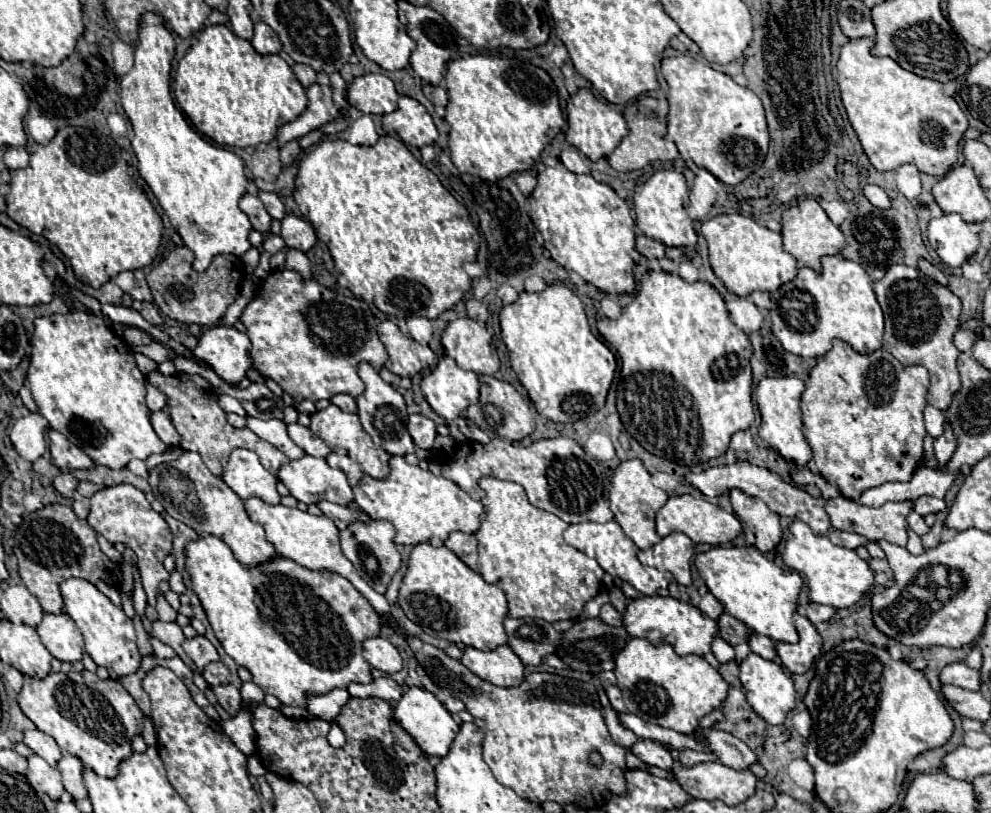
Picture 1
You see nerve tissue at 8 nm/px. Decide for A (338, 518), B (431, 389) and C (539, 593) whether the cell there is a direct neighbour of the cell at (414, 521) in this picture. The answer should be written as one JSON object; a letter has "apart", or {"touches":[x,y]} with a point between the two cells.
{"A":{"touches":[362,510]},"B":"apart","C":{"touches":[481,515]}}

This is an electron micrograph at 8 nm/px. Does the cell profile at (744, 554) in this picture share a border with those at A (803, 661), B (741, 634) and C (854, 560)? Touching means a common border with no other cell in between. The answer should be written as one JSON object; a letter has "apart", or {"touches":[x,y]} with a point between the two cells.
{"A":{"touches":[796,632]},"B":{"touches":[739,620]},"C":{"touches":[798,573]}}

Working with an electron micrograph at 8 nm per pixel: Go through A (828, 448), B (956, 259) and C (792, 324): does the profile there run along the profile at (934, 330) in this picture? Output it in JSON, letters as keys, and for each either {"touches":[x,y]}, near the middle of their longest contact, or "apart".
{"A":{"touches":[912,364]},"B":"apart","C":{"touches":[882,313]}}

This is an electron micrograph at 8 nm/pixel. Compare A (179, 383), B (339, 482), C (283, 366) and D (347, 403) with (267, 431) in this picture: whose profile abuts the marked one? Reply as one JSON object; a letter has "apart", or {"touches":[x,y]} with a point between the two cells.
{"A":{"touches":[267,442]},"B":{"touches":[298,457]},"C":"apart","D":"apart"}

